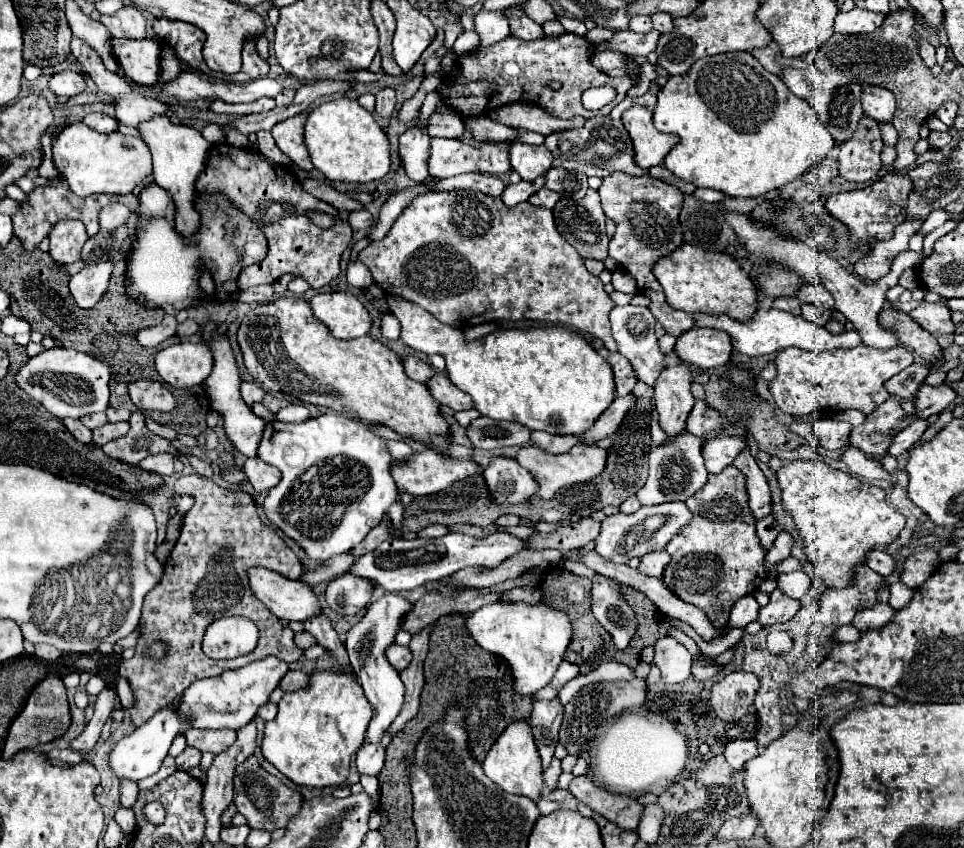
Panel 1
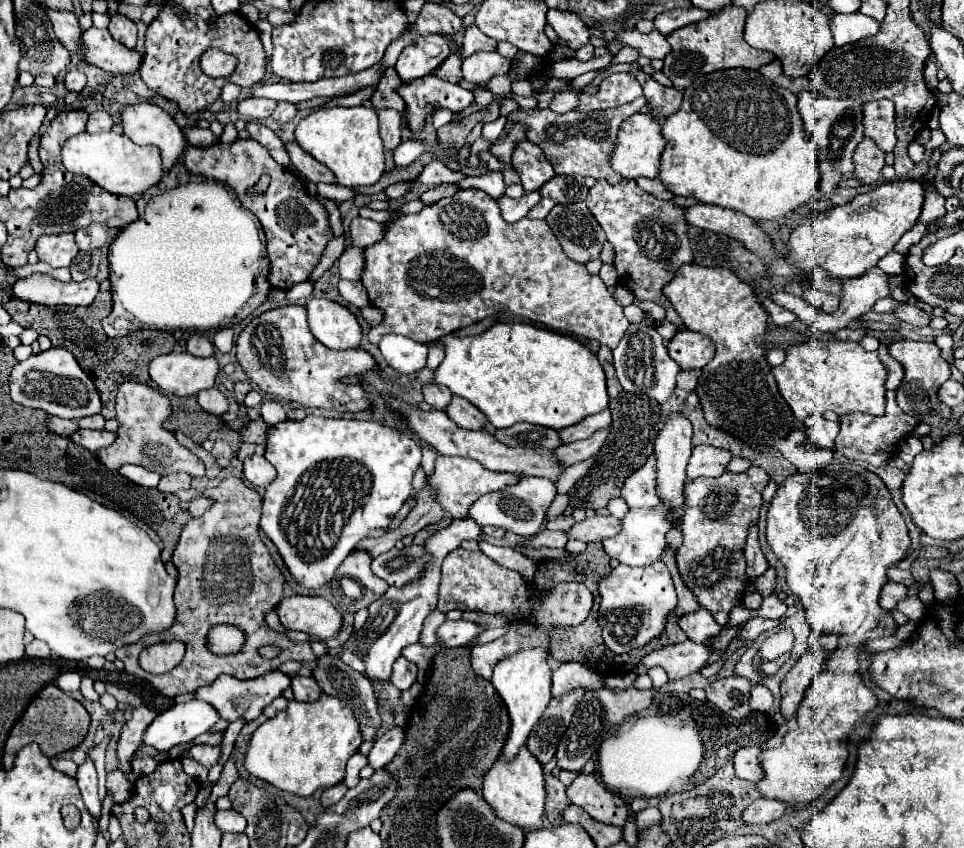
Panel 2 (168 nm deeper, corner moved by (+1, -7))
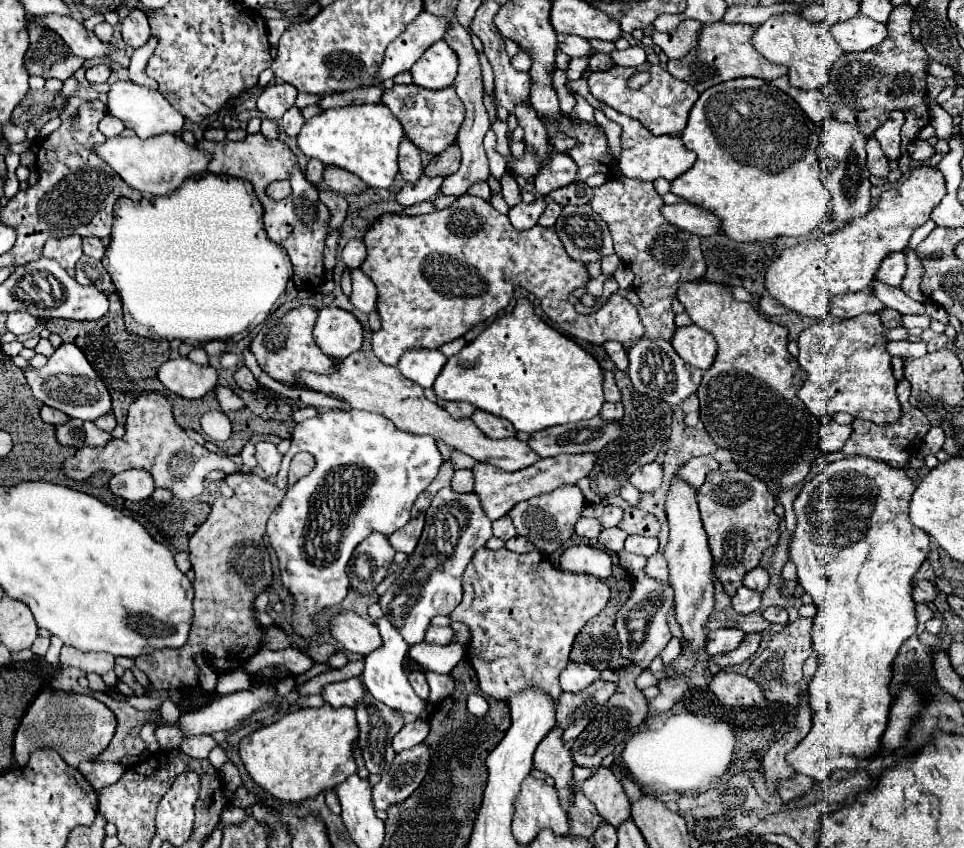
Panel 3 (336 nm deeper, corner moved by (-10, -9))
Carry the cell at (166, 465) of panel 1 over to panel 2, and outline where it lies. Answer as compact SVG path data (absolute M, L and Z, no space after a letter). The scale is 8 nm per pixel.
M121 465L119 473L125 479L129 479L131 483L137 483L137 485L143 485L143 487L157 487L157 483L159 483L157 473L145 469L145 467L139 467L139 465Z

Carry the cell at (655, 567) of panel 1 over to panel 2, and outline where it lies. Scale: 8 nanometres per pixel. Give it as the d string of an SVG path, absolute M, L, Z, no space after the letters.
M655 561L647 567L617 565L599 583L599 595L599 625L603 629L603 639L605 645L617 655L643 647L651 639L659 637L665 631L669 613L677 607L677 593L671 575L661 561Z

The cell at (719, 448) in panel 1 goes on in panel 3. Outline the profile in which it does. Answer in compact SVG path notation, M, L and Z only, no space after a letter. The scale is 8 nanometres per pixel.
M702 455L702 457L692 457L678 473L684 481L692 483L694 489L698 489L704 483L708 471L716 471L716 469L720 469L720 463L712 455Z

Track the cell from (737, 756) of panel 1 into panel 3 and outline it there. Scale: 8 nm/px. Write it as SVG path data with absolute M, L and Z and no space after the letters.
M796 773L796 775L790 777L790 779L778 781L776 787L778 787L778 793L780 793L784 805L786 805L788 801L794 801L800 793L812 789L812 785L814 785L814 781L808 781L808 777L800 777L800 775Z

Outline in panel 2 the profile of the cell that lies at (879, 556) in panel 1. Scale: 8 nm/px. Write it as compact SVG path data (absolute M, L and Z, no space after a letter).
M893 567L889 571L889 579L897 581L897 583L903 583L903 585L917 585L915 577L911 575L911 571L905 571L905 569L899 569L899 567Z

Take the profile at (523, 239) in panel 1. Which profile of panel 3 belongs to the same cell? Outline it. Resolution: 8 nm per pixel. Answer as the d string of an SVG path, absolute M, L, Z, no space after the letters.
M466 193L446 209L418 217L384 213L376 221L376 229L368 231L364 243L368 257L360 269L372 279L378 289L378 313L382 319L380 331L372 335L372 349L374 355L386 365L396 365L400 355L410 347L438 349L440 345L466 335L470 327L506 309L510 299L514 297L516 287L522 287L536 299L540 299L542 311L558 325L560 331L570 337L602 345L606 341L638 341L644 333L638 309L618 293L612 293L596 313L580 315L570 303L570 295L578 287L586 287L590 283L592 277L586 265L568 257L554 227L534 225L532 229L518 231L512 227L506 215L498 213L490 205L490 201L482 197Z

